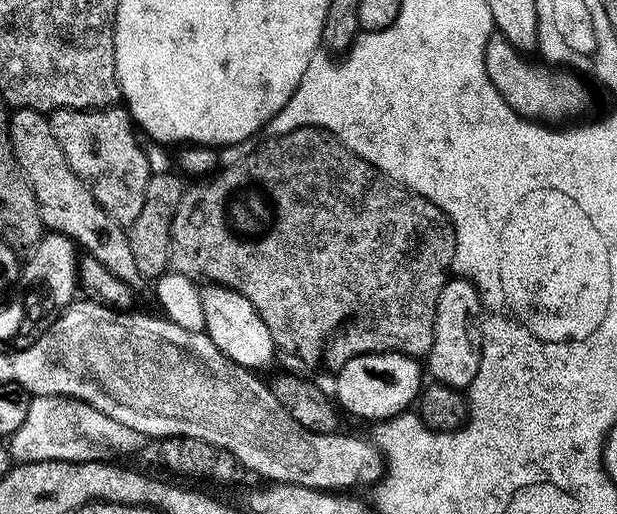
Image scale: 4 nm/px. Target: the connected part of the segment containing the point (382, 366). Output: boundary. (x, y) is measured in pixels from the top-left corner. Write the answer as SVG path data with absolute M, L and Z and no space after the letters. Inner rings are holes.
M363 354L346 360L335 371L336 394L334 401L345 415L353 414L356 418L369 418L372 424L379 424L397 414L405 413L408 406L417 401L422 389L420 382L422 366L417 359L408 354ZM348 413L348 414L347 414Z

